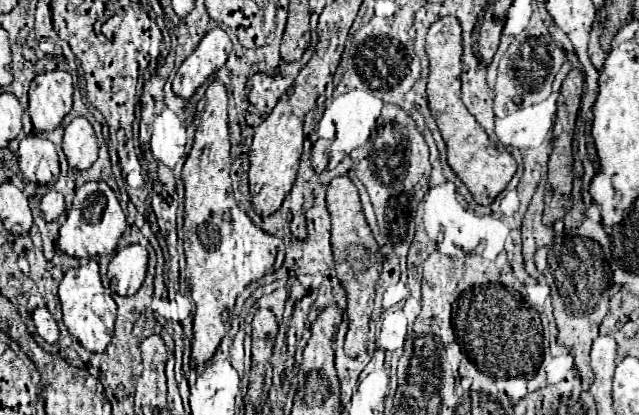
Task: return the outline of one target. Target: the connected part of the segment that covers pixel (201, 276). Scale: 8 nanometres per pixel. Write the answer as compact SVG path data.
M212 82L204 98L196 106L196 134L192 150L182 168L182 180L186 184L184 200L184 254L186 254L186 278L190 284L192 300L196 304L194 312L194 338L190 352L190 366L198 368L208 362L220 340L228 332L228 312L234 308L238 294L252 282L260 280L264 274L278 270L284 264L284 242L264 230L260 230L234 202L230 190L230 140L228 140L228 96L222 82Z

